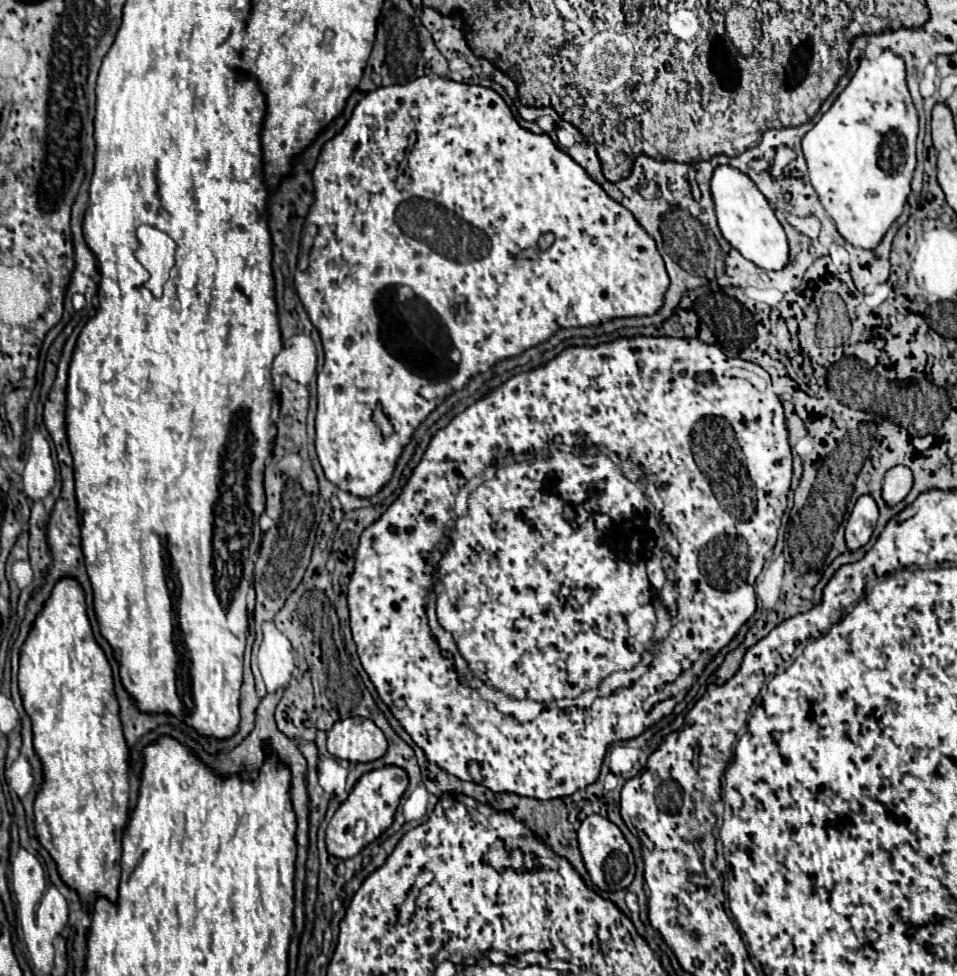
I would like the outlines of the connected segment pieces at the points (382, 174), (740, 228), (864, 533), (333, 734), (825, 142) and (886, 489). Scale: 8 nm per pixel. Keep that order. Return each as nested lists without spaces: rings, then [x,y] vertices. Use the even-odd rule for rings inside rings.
[[[426,75],[426,77],[414,79],[406,85],[380,87],[380,89],[366,93],[366,97],[354,107],[352,117],[348,119],[344,129],[336,137],[332,137],[330,141],[324,143],[324,147],[318,155],[316,167],[312,171],[312,183],[314,183],[314,203],[310,207],[306,221],[318,225],[318,233],[314,237],[314,245],[310,251],[308,269],[296,271],[294,285],[296,285],[298,297],[304,303],[304,309],[308,311],[312,325],[320,333],[324,357],[326,357],[324,367],[317,375],[315,448],[320,465],[326,473],[326,479],[330,483],[334,483],[338,489],[348,491],[358,497],[376,495],[392,479],[396,461],[402,455],[404,447],[410,443],[418,425],[428,417],[428,413],[432,413],[442,403],[444,397],[448,397],[452,391],[466,387],[470,377],[474,377],[476,373],[484,373],[490,367],[498,365],[500,361],[512,359],[512,357],[524,353],[526,349],[548,341],[558,329],[596,327],[600,323],[606,323],[606,321],[618,319],[618,317],[654,315],[660,311],[660,307],[664,303],[664,293],[668,291],[668,285],[670,285],[670,279],[668,279],[668,273],[664,267],[664,259],[662,259],[654,239],[640,227],[640,223],[634,219],[634,215],[626,207],[622,207],[618,201],[610,199],[602,191],[602,187],[570,155],[566,155],[562,149],[558,149],[554,145],[554,141],[546,133],[536,135],[532,131],[522,129],[516,123],[510,107],[504,103],[504,99],[496,91],[482,87],[482,85],[464,85],[464,83],[456,83],[452,79]],[[614,229],[624,229],[624,233],[614,235],[612,233]],[[542,233],[554,233],[554,243],[546,251],[538,249],[538,239]],[[452,349],[458,351],[458,359],[454,359],[454,355],[450,355]],[[364,393],[376,393],[378,401],[382,403],[384,415],[388,417],[388,421],[394,427],[392,437],[384,439],[380,435],[380,431],[374,427],[374,423],[370,421],[372,409],[370,409],[368,397],[364,397]]]
[[[730,165],[718,167],[712,175],[712,199],[716,205],[718,227],[724,239],[736,251],[740,251],[740,255],[768,271],[780,271],[788,265],[786,233],[778,223],[766,197],[758,191],[758,187],[752,183],[748,175],[742,175],[738,169]]]
[[[860,495],[846,523],[848,549],[858,549],[868,543],[878,521],[878,505],[872,495]]]
[[[348,717],[328,731],[328,753],[346,761],[374,761],[386,753],[384,733],[366,717]]]
[[[882,51],[874,61],[860,61],[848,87],[804,135],[802,151],[808,163],[812,187],[818,193],[822,207],[832,217],[836,231],[852,247],[876,249],[890,225],[902,215],[916,167],[916,135],[918,115],[906,87],[906,67],[892,51]]]
[[[894,465],[884,475],[882,497],[888,505],[896,505],[910,493],[910,487],[912,487],[912,471],[906,465]]]

